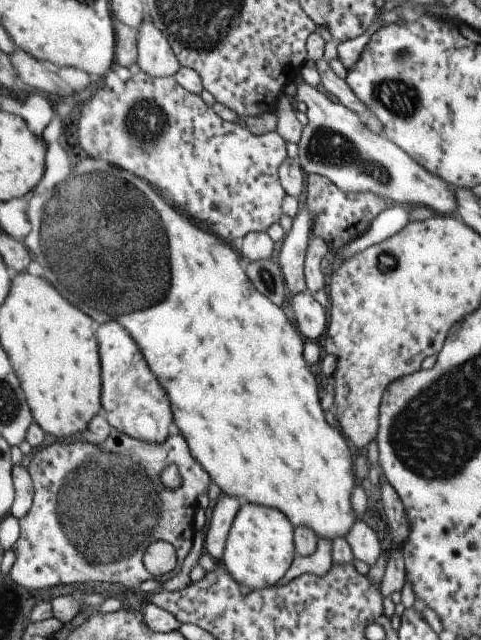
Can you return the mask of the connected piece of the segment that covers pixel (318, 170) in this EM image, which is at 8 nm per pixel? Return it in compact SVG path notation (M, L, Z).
M304 79L293 87L296 87L295 100L307 106L309 120L299 143L300 163L307 174L326 177L345 193L373 193L398 205L428 207L438 215L456 211L456 199L446 181L428 173L382 134L369 131L354 111L331 103Z

